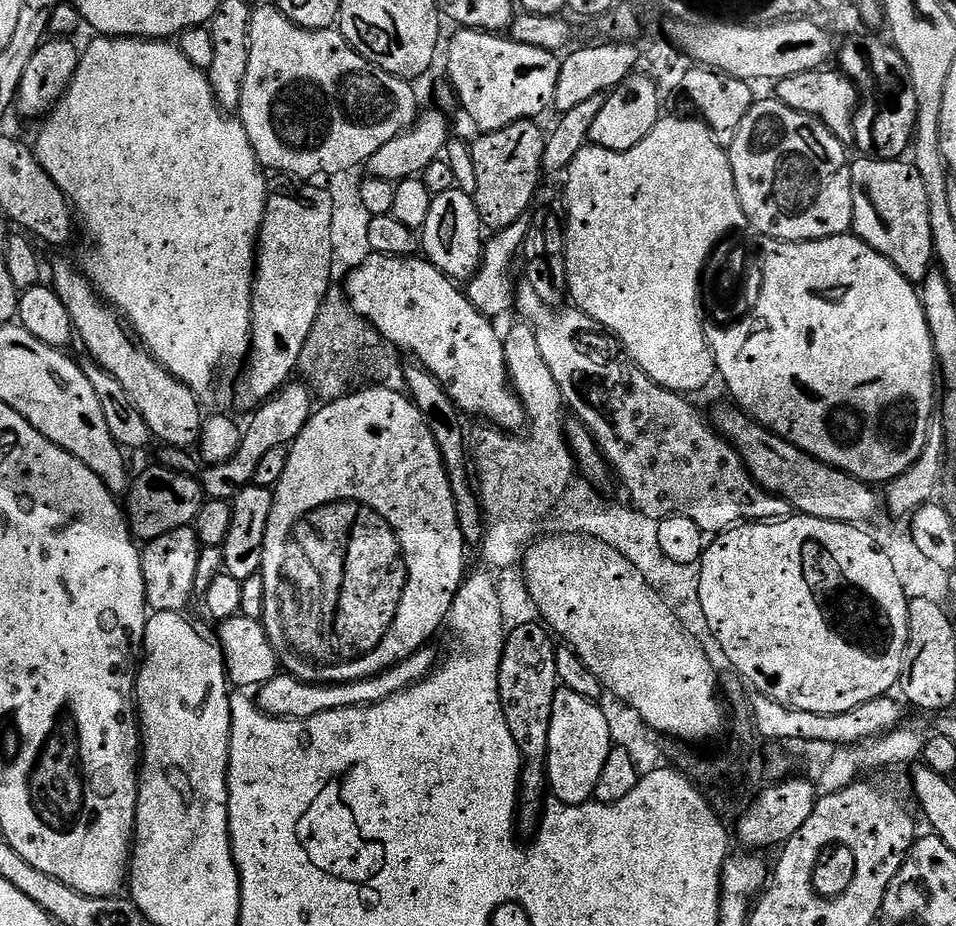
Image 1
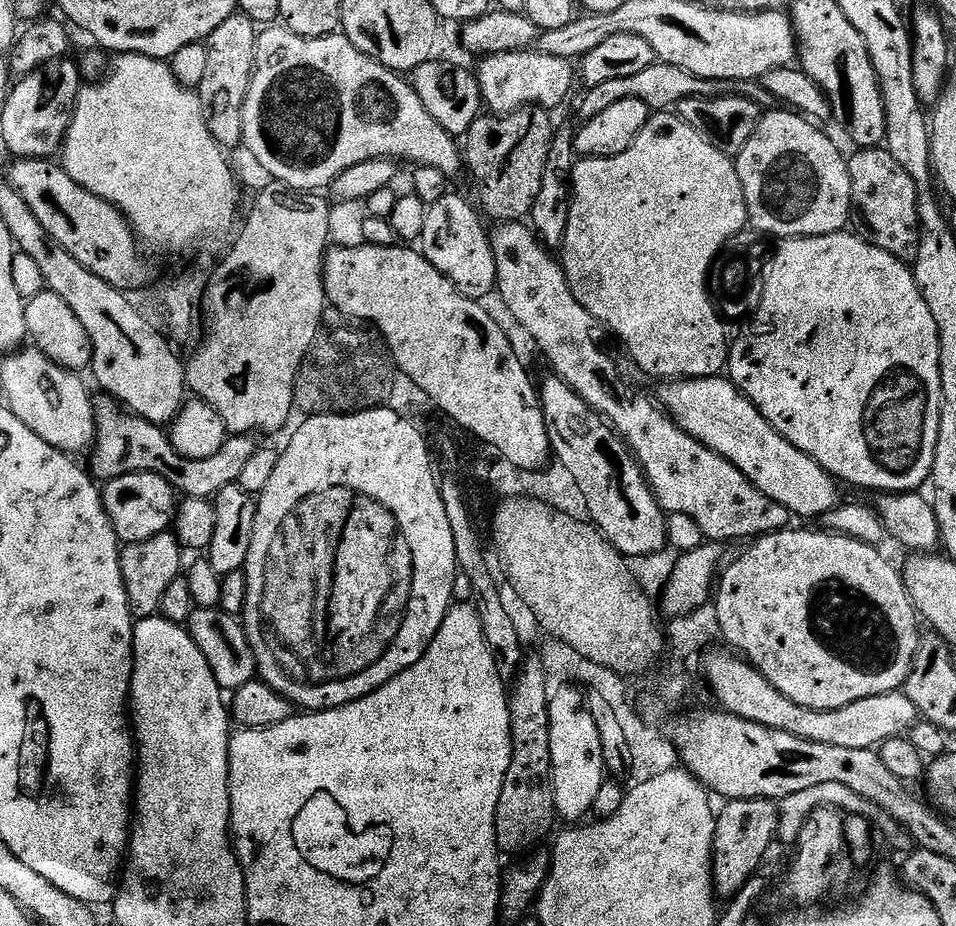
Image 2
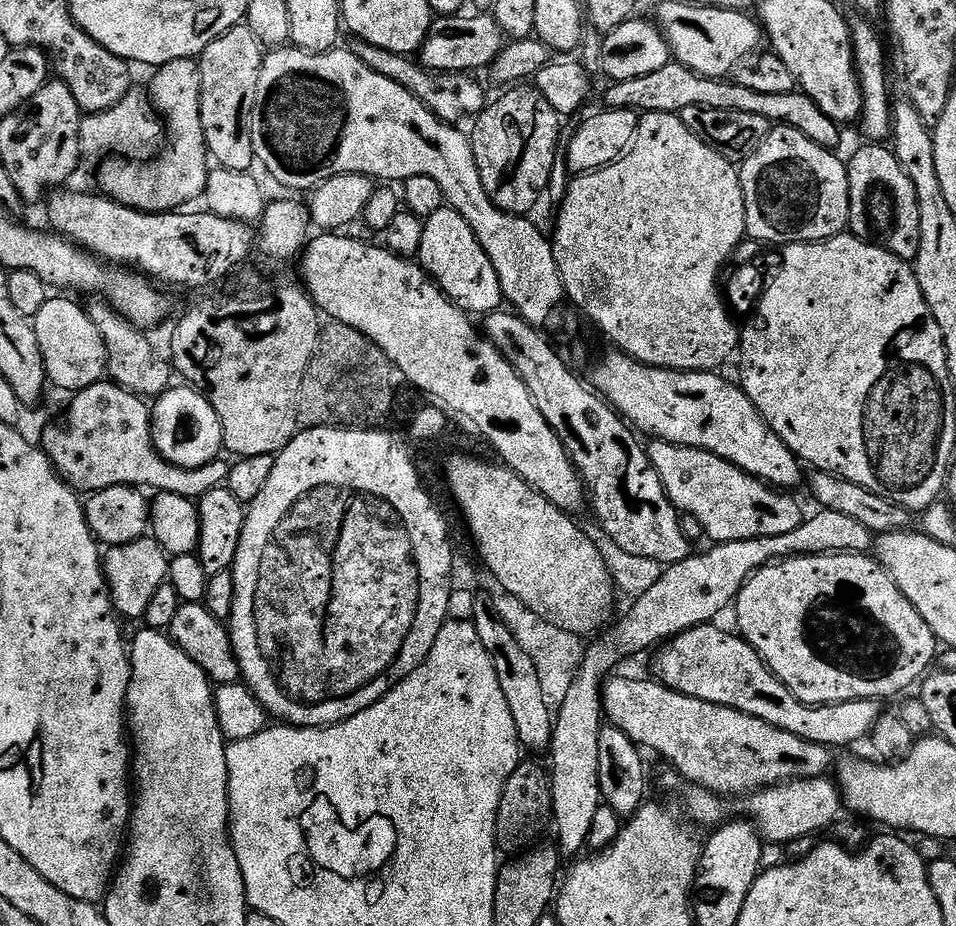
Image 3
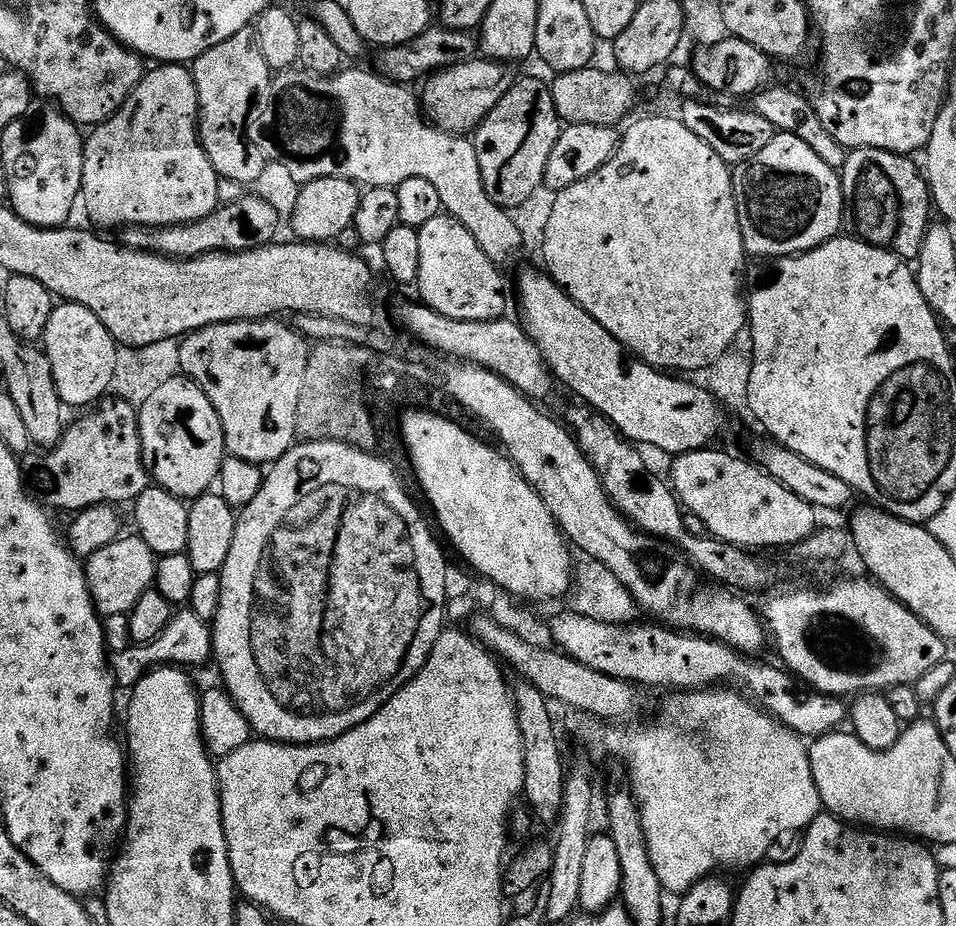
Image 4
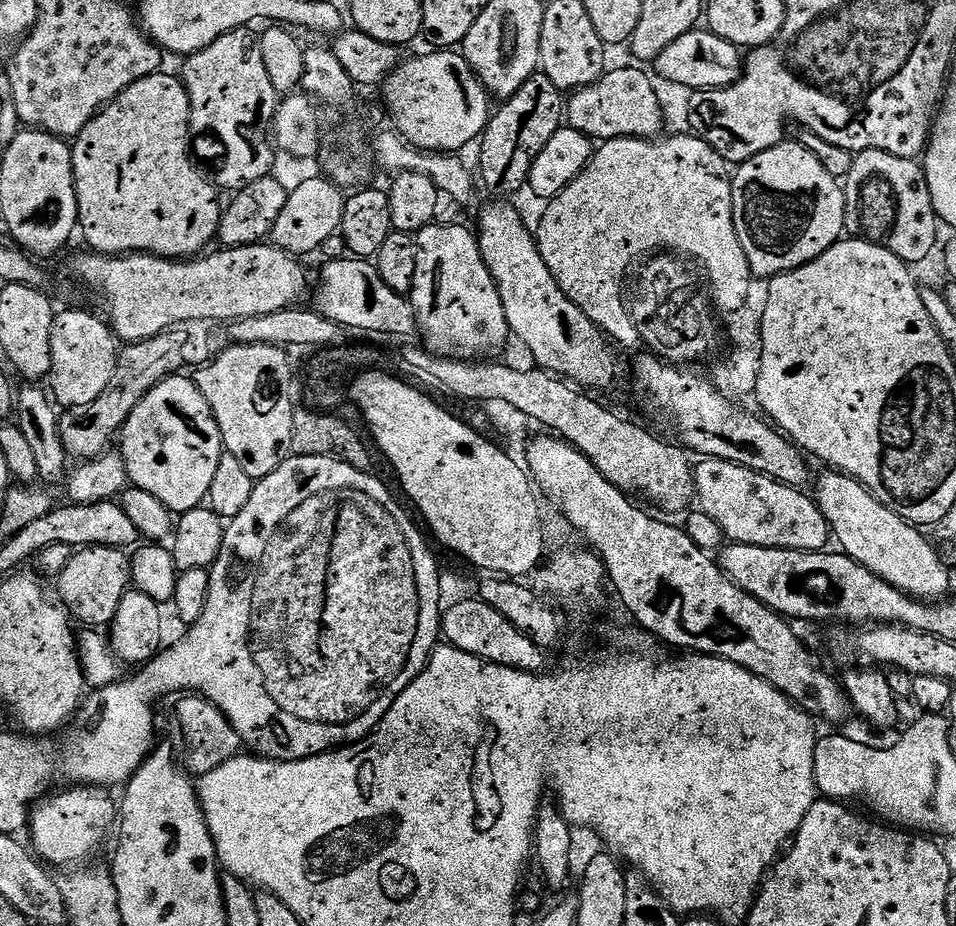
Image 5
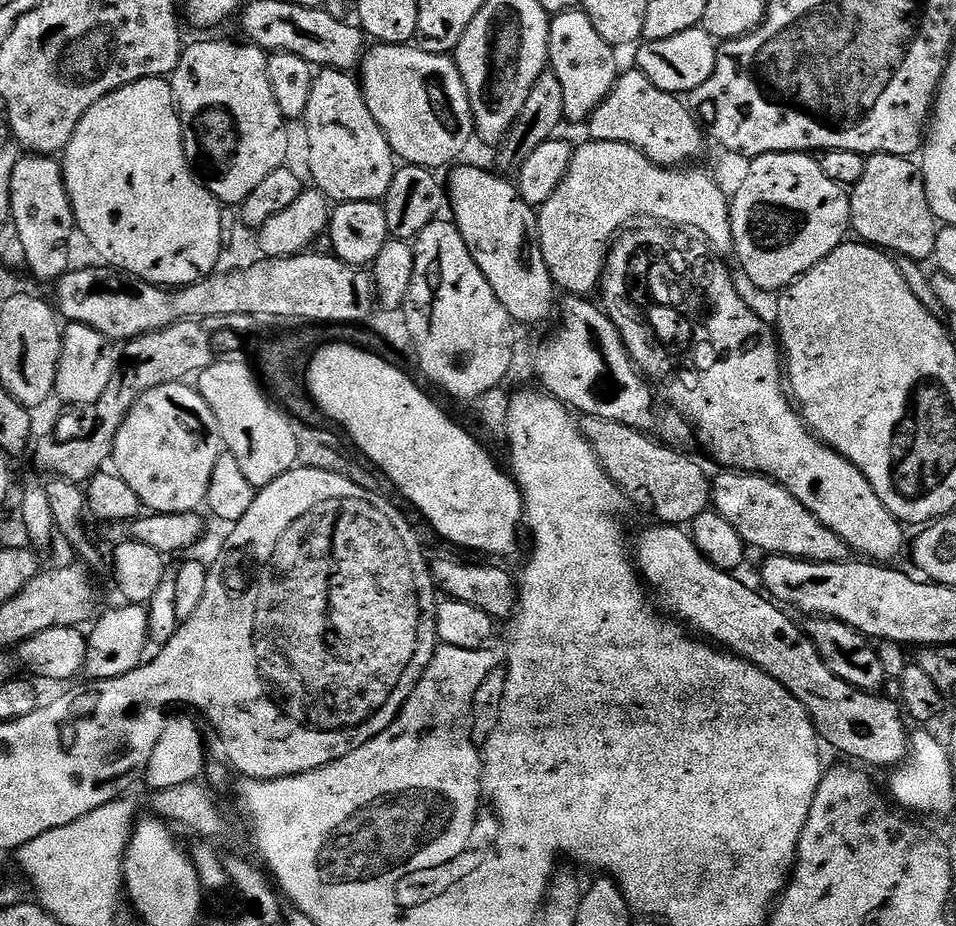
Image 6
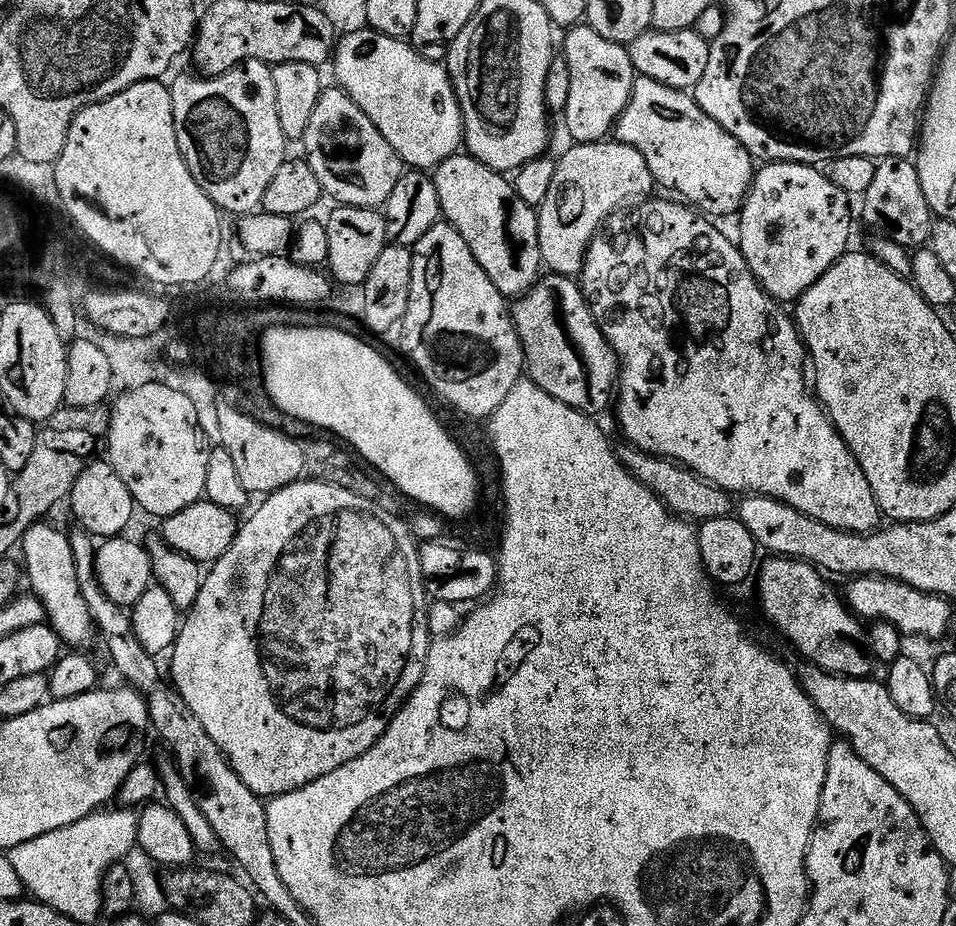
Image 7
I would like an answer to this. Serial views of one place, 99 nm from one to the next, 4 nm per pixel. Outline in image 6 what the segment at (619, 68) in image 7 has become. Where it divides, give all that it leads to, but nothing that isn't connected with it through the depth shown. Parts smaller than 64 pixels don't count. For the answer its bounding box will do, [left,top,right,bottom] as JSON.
[548,10,617,125]

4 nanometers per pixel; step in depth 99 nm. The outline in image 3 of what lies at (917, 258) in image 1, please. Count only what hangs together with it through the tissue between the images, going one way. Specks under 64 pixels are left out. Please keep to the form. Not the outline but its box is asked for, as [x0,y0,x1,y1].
[847,142,920,261]

